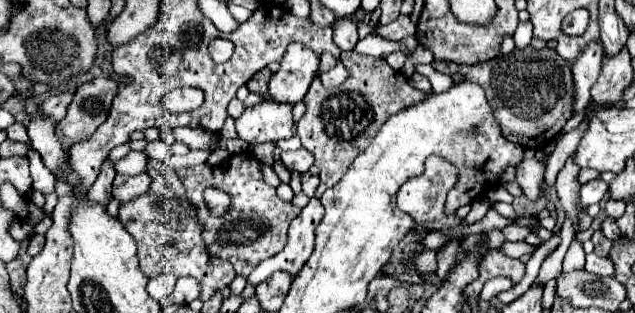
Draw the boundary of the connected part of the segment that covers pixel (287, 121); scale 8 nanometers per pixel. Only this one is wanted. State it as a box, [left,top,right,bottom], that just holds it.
[236,101,294,145]

